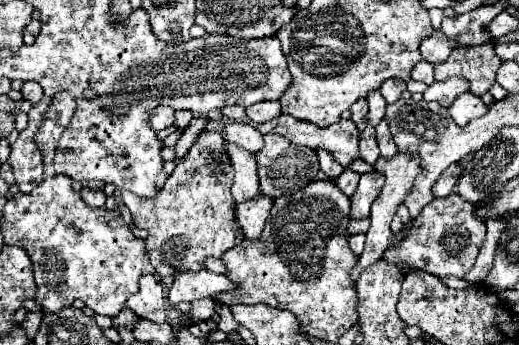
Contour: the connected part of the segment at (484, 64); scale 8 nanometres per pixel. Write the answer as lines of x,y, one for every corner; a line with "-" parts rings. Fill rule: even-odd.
489,42
473,48
455,48
445,62
435,64
435,80
443,82
459,76
471,84
469,92
483,96
495,84
495,74
501,62
503,60
493,52

